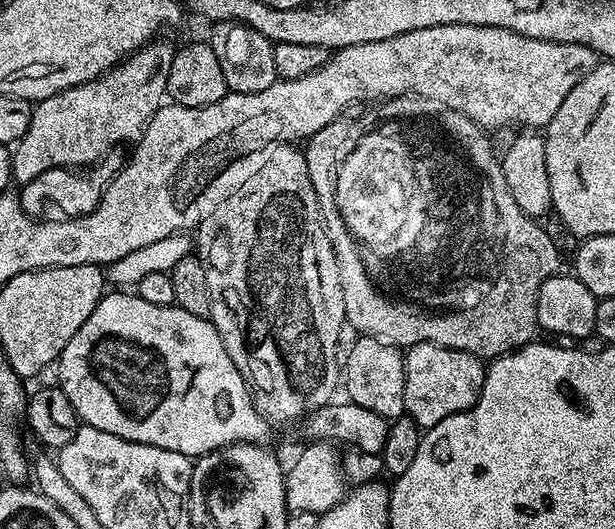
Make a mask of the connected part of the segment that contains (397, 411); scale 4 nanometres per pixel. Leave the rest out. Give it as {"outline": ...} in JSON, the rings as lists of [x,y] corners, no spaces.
{"outline":[[[358,335],[353,346],[343,362],[343,388],[347,390],[348,401],[356,406],[378,412],[384,418],[396,420],[405,411],[403,404],[403,387],[405,363],[404,353],[387,342],[381,342],[375,337]]]}

